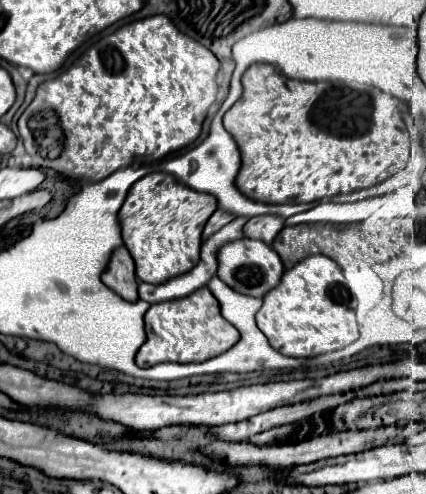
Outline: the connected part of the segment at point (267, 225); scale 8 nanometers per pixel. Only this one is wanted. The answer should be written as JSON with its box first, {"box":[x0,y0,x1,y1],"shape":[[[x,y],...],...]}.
{"box":[244,216,284,244],"shape":[[[254,216],[244,224],[244,236],[272,244],[274,236],[282,230],[284,218],[280,216]]]}

